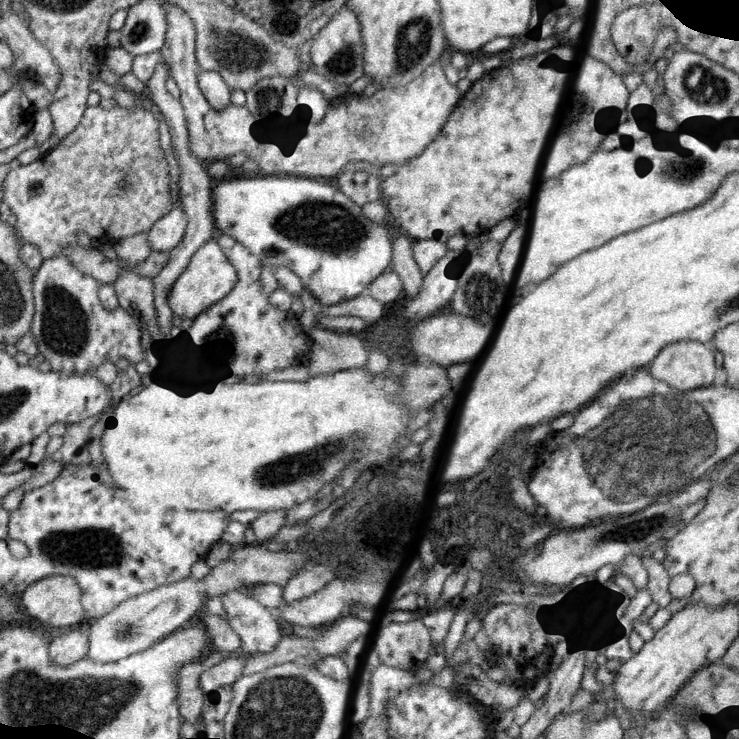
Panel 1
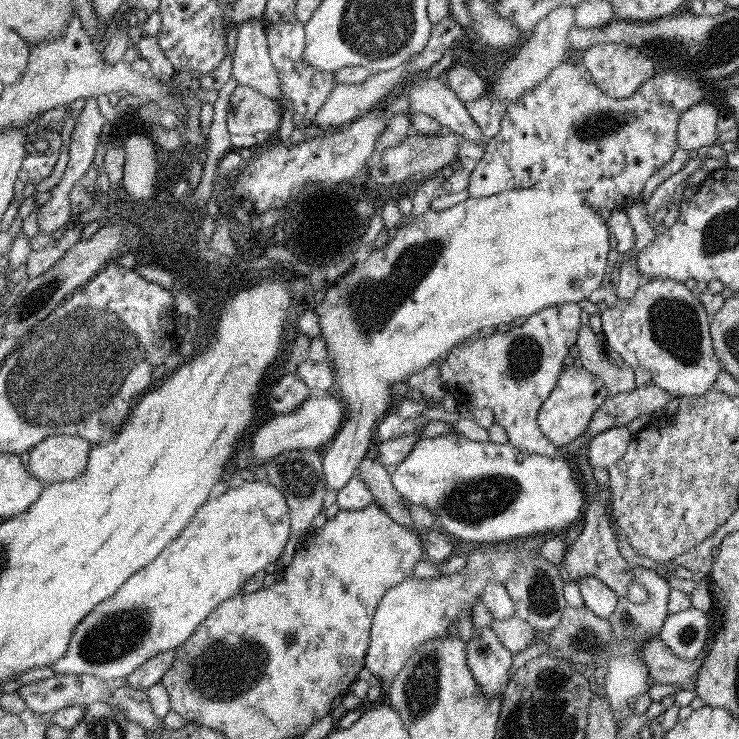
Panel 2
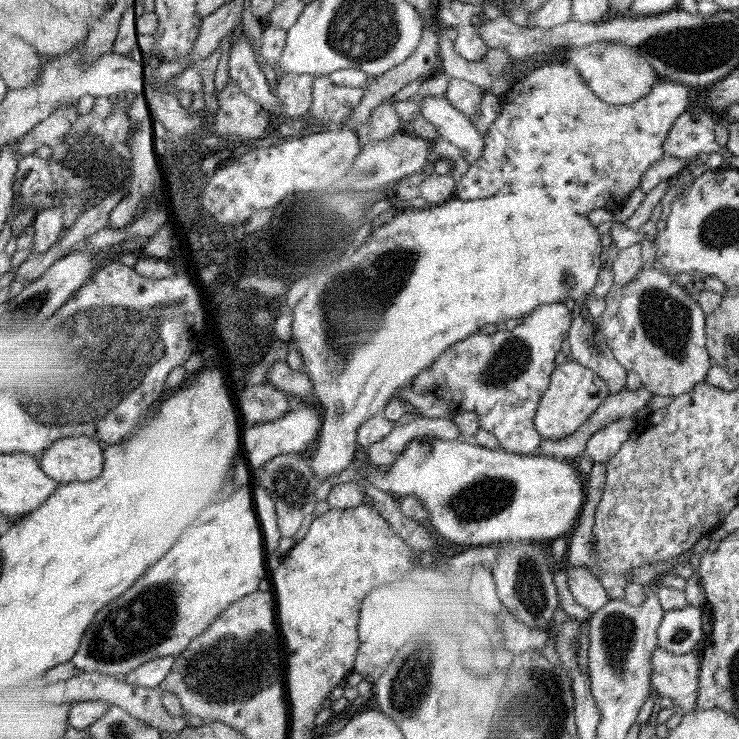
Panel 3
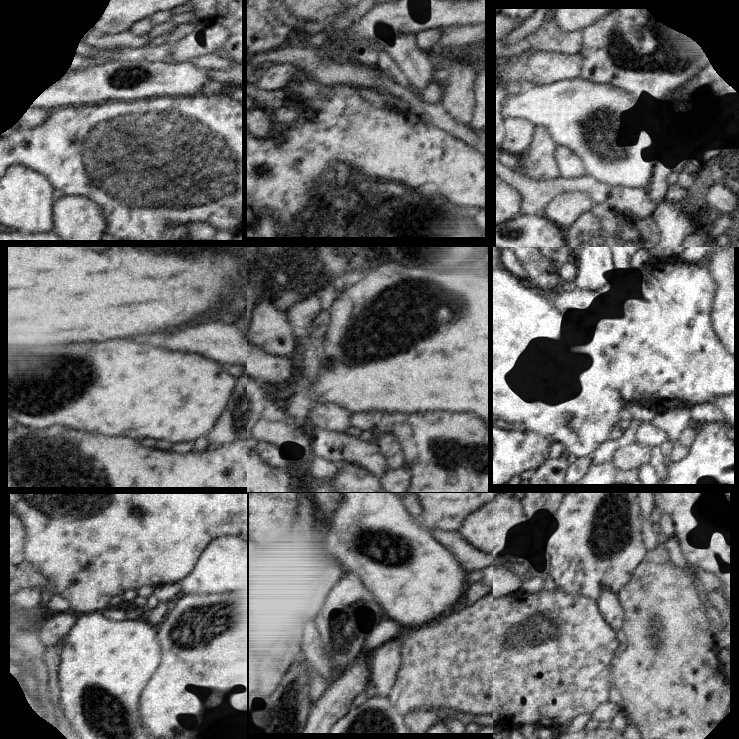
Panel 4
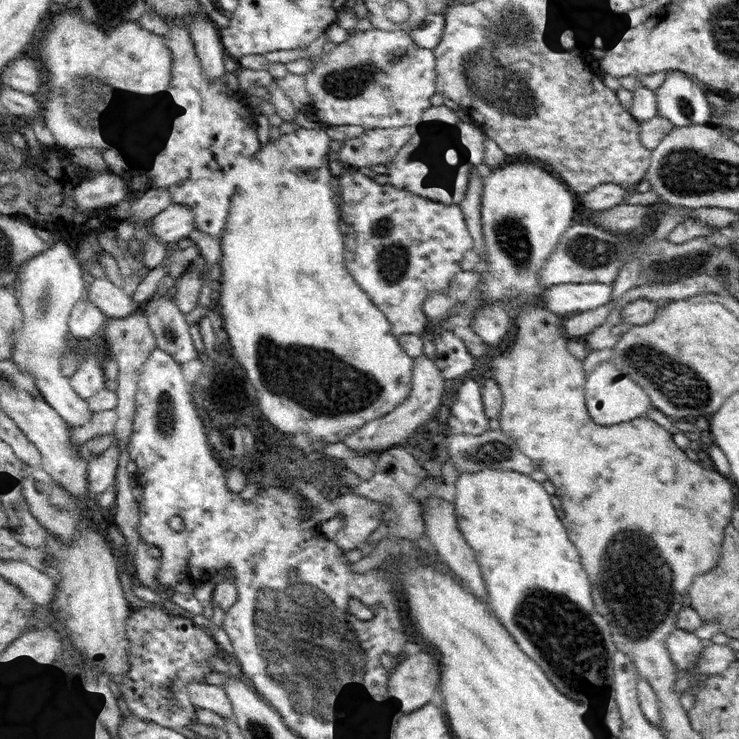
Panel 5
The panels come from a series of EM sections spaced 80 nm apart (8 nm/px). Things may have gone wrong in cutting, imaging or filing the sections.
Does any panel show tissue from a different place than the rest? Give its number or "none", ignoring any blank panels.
none

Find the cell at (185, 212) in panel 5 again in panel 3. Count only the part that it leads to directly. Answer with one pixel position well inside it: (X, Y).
(459, 129)

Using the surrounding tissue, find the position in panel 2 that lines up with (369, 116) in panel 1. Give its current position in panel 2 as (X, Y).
(446, 614)

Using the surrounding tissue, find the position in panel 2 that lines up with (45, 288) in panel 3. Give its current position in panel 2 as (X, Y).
(38, 289)

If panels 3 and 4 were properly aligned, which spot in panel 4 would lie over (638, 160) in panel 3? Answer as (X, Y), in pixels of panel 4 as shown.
(705, 395)

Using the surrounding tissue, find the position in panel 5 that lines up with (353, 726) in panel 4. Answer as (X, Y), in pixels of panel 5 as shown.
(683, 187)

